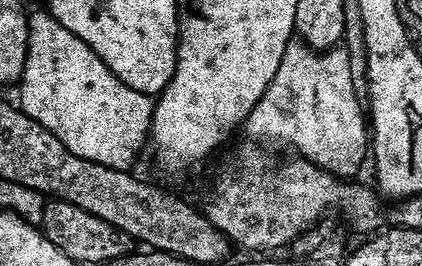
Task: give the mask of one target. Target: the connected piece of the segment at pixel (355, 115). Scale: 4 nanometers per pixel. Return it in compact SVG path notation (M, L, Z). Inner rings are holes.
M300 40L289 41L271 84L267 84L267 92L259 96L259 104L255 104L255 108L251 108L245 117L244 133L249 133L246 135L250 139L265 144L286 142L297 149L294 151L300 157L314 162L316 166L322 166L334 176L353 176L364 162L366 165L371 150L371 134L367 129L362 99L361 102L357 99L357 90L353 87L353 66L349 63L349 54L341 49L312 50Z

